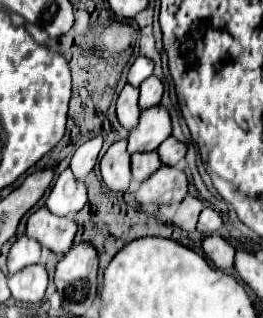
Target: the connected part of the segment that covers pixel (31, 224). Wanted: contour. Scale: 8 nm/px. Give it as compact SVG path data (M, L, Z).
M47 206L35 210L27 220L27 236L57 254L65 254L73 246L77 228L79 224L75 218L59 218L51 214Z

